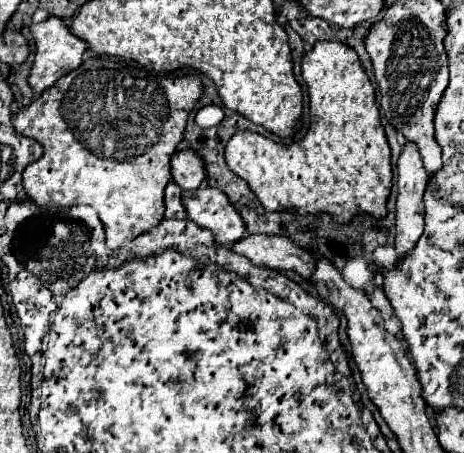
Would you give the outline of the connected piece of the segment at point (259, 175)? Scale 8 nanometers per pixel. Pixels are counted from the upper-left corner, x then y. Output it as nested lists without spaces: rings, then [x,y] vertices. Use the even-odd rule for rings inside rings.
[[[318,41],[302,59],[302,77],[308,85],[310,97],[310,127],[308,133],[292,145],[276,143],[260,133],[236,133],[226,145],[226,165],[242,177],[256,193],[260,203],[270,211],[294,209],[296,213],[330,213],[334,221],[348,223],[356,213],[370,213],[374,217],[386,215],[386,199],[390,195],[392,165],[390,147],[386,141],[380,113],[374,99],[374,87],[364,73],[358,55],[348,45],[336,41]]]

